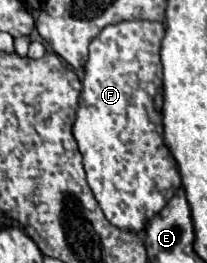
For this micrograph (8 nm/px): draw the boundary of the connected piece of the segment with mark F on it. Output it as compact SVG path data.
M132 20L106 26L90 42L90 58L84 64L86 74L82 80L76 122L72 128L72 134L84 158L88 186L92 188L96 202L100 204L110 224L130 232L142 232L146 224L162 212L162 208L172 200L172 196L182 186L176 162L168 148L164 146L162 118L154 110L154 96L158 92L158 86L162 84L160 40L162 40L162 22Z

